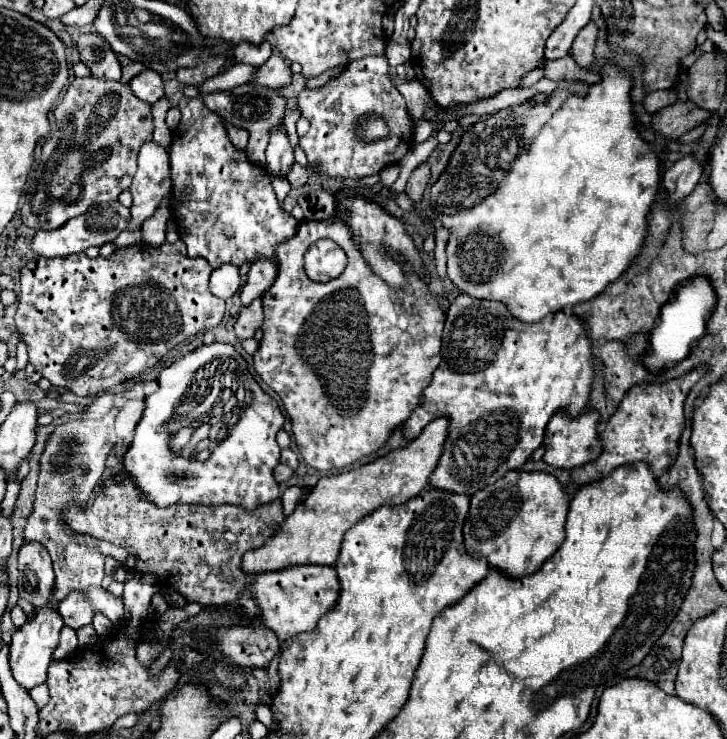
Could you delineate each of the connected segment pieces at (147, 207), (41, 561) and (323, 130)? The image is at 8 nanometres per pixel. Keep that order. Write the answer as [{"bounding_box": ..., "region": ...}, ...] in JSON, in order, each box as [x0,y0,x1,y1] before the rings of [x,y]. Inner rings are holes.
[{"bounding_box":[114,141,172,248],"region":[[[150,141],[146,143],[140,153],[138,153],[138,171],[134,175],[134,181],[130,185],[130,193],[132,193],[132,219],[128,228],[123,231],[114,241],[117,248],[128,247],[142,242],[141,227],[148,217],[152,217],[152,213],[156,211],[158,203],[162,201],[162,197],[172,189],[172,179],[170,179],[170,161],[168,161],[168,153],[164,147],[160,147],[158,143]]]},{"bounding_box":[18,543,54,609],"region":[[[24,543],[18,551],[18,593],[26,599],[34,609],[42,609],[54,585],[54,571],[48,551],[40,543]]]},{"bounding_box":[298,57,414,179],"region":[[[364,57],[352,61],[344,67],[344,71],[328,81],[324,87],[304,89],[298,97],[298,109],[302,117],[310,121],[310,129],[306,135],[300,137],[300,147],[306,153],[308,165],[320,169],[320,177],[340,177],[340,179],[360,179],[366,175],[376,175],[384,167],[396,163],[396,147],[398,147],[398,161],[408,153],[414,121],[408,115],[404,97],[396,91],[388,77],[388,61],[384,57]],[[364,113],[380,113],[388,121],[390,135],[386,139],[364,143],[354,135],[356,121]]]}]

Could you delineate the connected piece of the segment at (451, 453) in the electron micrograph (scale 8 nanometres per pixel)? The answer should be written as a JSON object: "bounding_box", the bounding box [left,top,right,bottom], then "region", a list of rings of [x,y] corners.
{"bounding_box":[402,295,594,495],"region":[[[458,295],[446,315],[442,335],[442,363],[434,371],[432,383],[424,389],[420,405],[404,421],[402,431],[406,439],[416,439],[420,431],[438,417],[448,417],[448,437],[444,451],[438,459],[438,467],[428,479],[430,489],[474,495],[478,489],[486,489],[512,469],[520,469],[534,449],[542,445],[544,429],[550,417],[564,411],[570,417],[580,415],[588,403],[590,385],[594,379],[590,341],[582,327],[582,321],[570,313],[554,313],[538,323],[522,323],[510,315],[510,311],[496,301],[474,299],[470,295]]]}

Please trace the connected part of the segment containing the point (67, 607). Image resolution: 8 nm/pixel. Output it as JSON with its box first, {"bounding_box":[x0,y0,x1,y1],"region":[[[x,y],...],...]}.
{"bounding_box":[58,587,124,629],"region":[[[106,587],[74,589],[64,601],[58,603],[58,613],[64,625],[72,629],[80,629],[92,623],[96,611],[106,615],[114,625],[120,625],[124,621],[122,599],[114,597]]]}

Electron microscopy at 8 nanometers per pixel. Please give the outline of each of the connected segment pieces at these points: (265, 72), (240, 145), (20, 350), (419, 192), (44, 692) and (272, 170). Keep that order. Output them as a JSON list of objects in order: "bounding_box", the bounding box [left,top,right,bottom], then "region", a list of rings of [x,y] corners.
[{"bounding_box":[252,53,292,89],"region":[[[274,53],[274,55],[270,57],[270,61],[266,61],[262,67],[256,69],[256,77],[254,77],[252,83],[254,83],[254,85],[272,87],[272,89],[288,87],[288,85],[292,83],[290,65],[288,65],[278,53]]]},{"bounding_box":[226,123,248,151],"region":[[[226,123],[226,131],[228,131],[228,137],[230,137],[232,145],[234,145],[236,149],[244,151],[246,145],[248,145],[248,133],[246,133],[244,129],[236,129],[236,127],[230,125],[230,123]]]},{"bounding_box":[15,335,28,373],"region":[[[19,335],[19,341],[17,344],[16,360],[17,360],[17,366],[16,366],[15,373],[21,369],[24,369],[28,364],[27,349],[21,335]]]},{"bounding_box":[406,163,430,201],"region":[[[422,163],[408,179],[408,185],[406,185],[406,195],[412,199],[412,201],[422,201],[424,197],[424,189],[430,181],[430,165],[428,163]]]},{"bounding_box":[30,683,48,709],"region":[[[46,683],[40,685],[40,687],[36,687],[36,689],[32,689],[30,695],[32,695],[32,701],[36,703],[36,707],[42,709],[42,707],[48,703],[48,689],[46,689]]]},{"bounding_box":[266,129,294,177],"region":[[[274,129],[270,145],[266,149],[266,171],[274,177],[288,177],[288,171],[294,163],[294,151],[288,143],[286,129]]]}]

